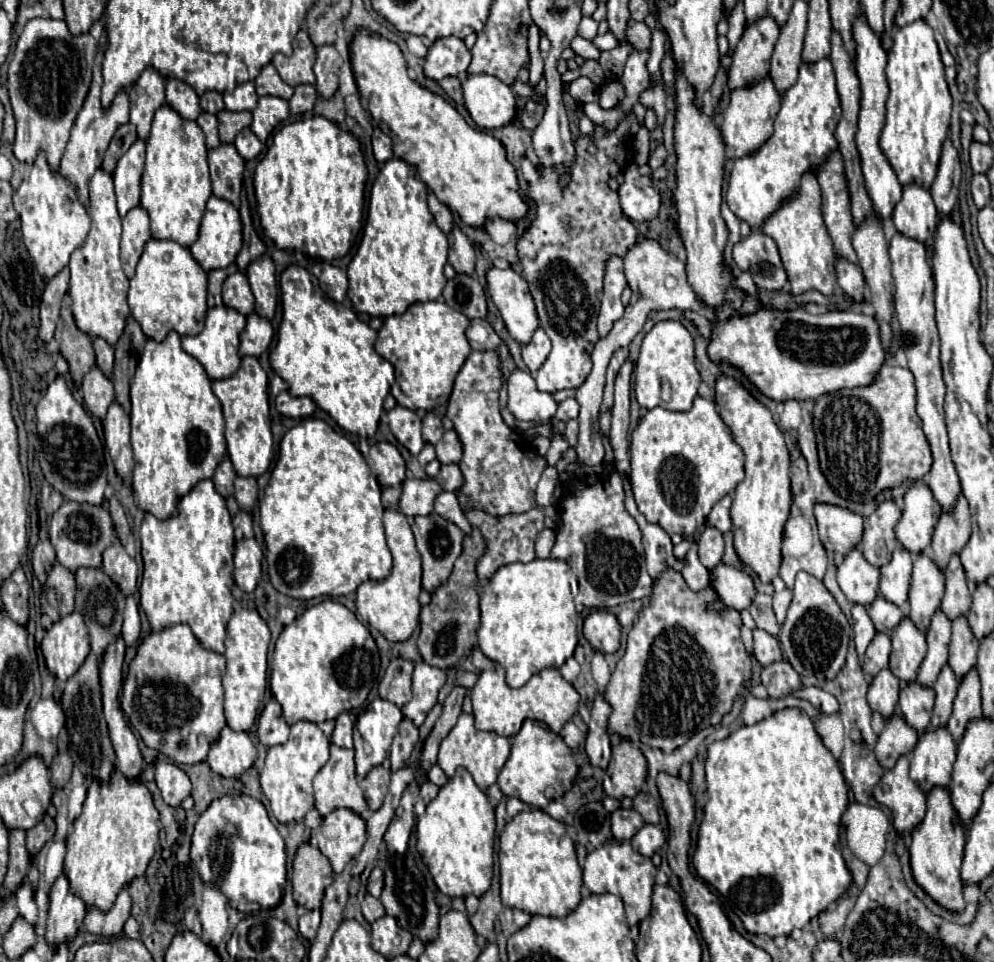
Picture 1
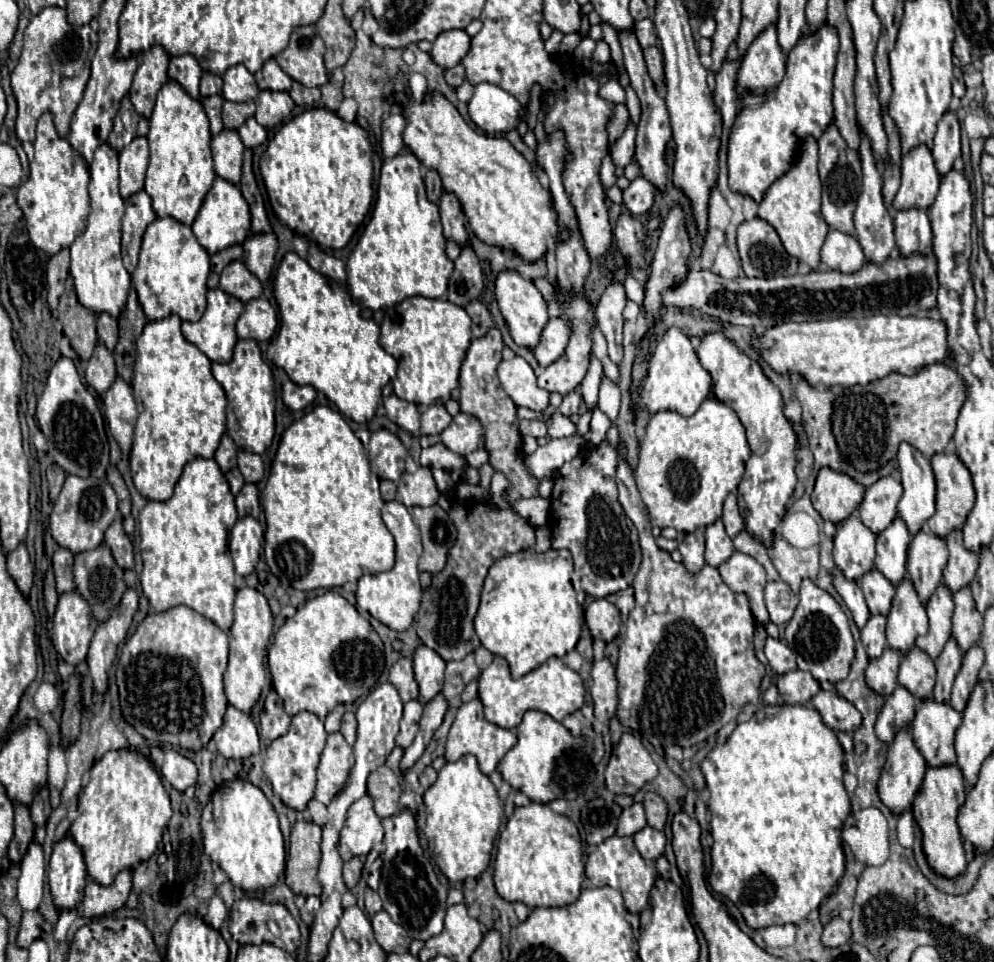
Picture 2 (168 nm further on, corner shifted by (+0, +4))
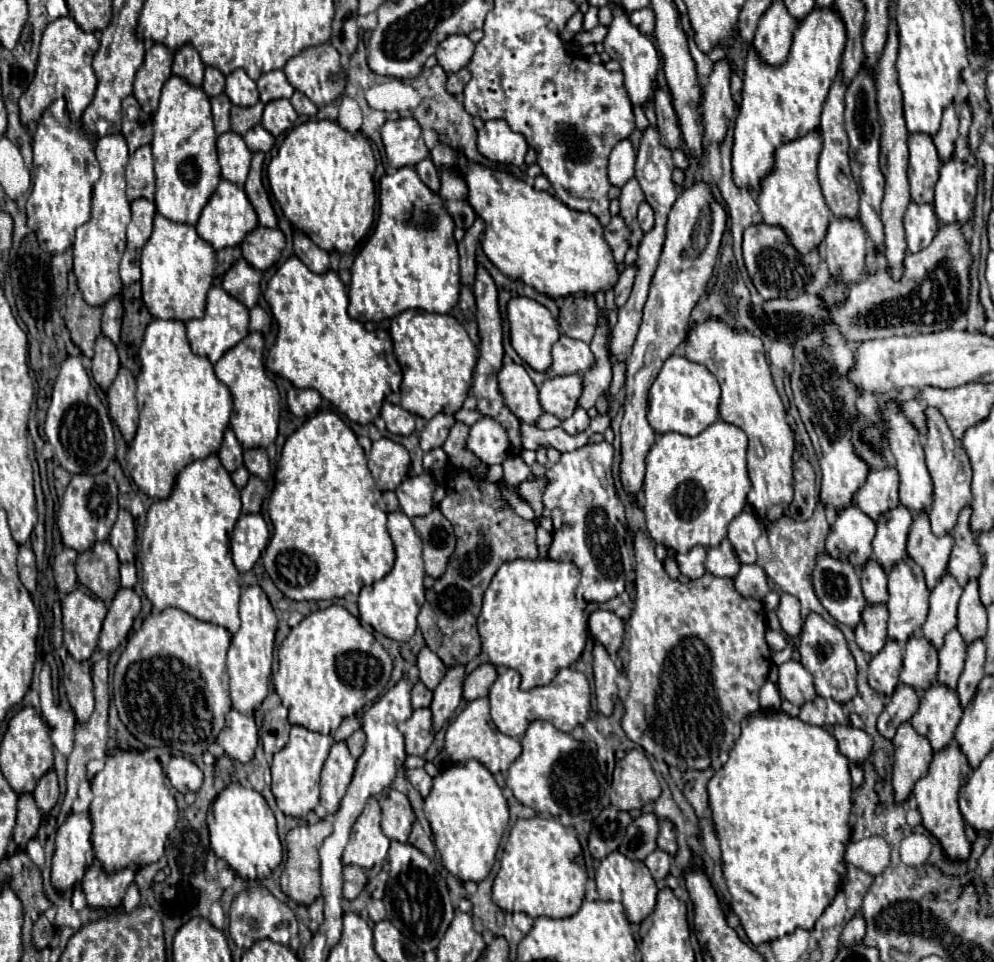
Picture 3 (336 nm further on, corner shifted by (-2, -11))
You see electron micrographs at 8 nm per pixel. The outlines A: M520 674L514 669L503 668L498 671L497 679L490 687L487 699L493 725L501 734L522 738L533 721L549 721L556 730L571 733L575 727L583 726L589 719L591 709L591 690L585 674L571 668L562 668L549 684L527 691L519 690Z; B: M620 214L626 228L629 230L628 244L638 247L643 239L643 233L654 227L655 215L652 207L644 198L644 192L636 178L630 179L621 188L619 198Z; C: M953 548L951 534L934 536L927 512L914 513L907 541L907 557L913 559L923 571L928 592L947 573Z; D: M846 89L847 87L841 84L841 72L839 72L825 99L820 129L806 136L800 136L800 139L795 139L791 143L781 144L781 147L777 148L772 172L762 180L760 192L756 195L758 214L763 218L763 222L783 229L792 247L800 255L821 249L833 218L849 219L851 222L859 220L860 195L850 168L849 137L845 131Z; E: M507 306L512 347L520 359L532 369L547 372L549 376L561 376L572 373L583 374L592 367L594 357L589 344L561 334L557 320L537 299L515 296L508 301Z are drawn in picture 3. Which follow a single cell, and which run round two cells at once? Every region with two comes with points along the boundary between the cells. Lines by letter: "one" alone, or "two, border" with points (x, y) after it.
A: one
B: two, border (644, 199), (637, 206), (636, 210), (636, 219), (643, 232)
C: one
D: two, border (819, 130), (821, 147), (817, 158), (816, 177), (820, 193), (833, 217)
E: two, border (561, 334), (551, 346), (551, 363), (547, 371)

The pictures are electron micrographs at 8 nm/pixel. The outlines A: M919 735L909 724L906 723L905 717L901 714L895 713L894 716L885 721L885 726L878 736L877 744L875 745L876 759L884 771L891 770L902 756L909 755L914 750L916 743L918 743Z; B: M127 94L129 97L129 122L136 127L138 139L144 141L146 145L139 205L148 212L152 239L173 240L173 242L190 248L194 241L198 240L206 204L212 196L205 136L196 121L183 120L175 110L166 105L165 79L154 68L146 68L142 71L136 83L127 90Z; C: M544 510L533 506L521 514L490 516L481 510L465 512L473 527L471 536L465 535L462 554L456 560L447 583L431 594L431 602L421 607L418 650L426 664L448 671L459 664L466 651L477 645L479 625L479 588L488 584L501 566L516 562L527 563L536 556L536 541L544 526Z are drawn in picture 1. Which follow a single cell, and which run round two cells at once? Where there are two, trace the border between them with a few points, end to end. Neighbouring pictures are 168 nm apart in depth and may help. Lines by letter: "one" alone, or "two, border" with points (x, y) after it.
A: one
B: two, border (165, 105), (153, 115), (145, 143)
C: two, border (473, 528), (480, 533), (484, 545), (483, 552), (475, 563), (478, 588)

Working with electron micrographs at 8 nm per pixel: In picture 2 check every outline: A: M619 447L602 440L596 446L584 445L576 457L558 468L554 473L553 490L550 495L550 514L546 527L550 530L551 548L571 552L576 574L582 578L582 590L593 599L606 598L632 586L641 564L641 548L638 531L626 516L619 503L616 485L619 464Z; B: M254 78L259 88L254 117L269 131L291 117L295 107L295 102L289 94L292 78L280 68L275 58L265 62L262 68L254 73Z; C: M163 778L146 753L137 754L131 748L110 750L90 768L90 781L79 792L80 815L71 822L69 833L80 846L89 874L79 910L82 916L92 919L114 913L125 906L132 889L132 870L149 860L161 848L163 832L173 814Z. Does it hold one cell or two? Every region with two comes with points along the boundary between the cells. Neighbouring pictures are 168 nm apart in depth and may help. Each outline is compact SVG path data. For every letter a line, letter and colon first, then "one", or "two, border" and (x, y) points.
A: one
B: two, border (259, 91), (262, 89), (288, 91)
C: two, border (131, 871), (129, 869), (122, 869), (108, 885), (102, 885), (93, 878), (89, 878)

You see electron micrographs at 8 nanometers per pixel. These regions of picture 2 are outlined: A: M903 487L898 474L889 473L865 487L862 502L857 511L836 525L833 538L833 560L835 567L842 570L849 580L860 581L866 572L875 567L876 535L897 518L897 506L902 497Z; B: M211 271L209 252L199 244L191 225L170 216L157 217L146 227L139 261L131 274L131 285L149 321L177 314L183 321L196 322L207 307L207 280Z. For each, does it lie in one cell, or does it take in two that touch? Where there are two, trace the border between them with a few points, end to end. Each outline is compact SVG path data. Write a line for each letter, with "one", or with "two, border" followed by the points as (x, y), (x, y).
A: two, border (856, 512), (859, 519), (876, 534)
B: one

